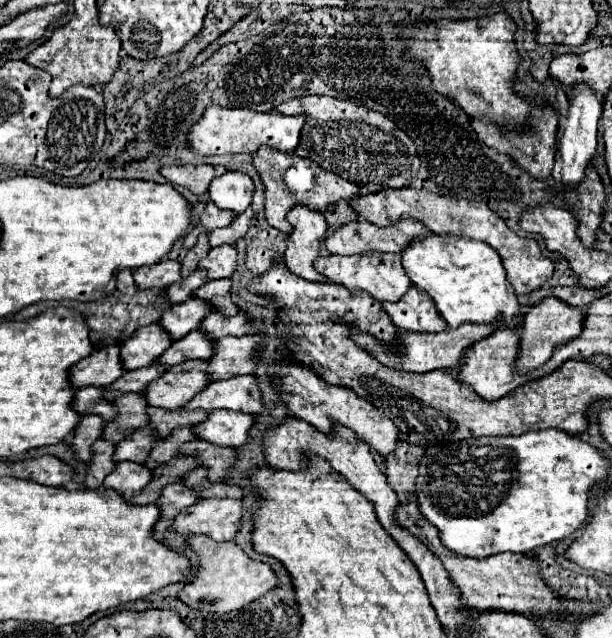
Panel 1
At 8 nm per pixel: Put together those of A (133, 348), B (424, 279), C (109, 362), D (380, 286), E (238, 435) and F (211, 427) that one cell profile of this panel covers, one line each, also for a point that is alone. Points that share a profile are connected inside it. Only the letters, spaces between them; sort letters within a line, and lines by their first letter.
A
B
C
D
E F

